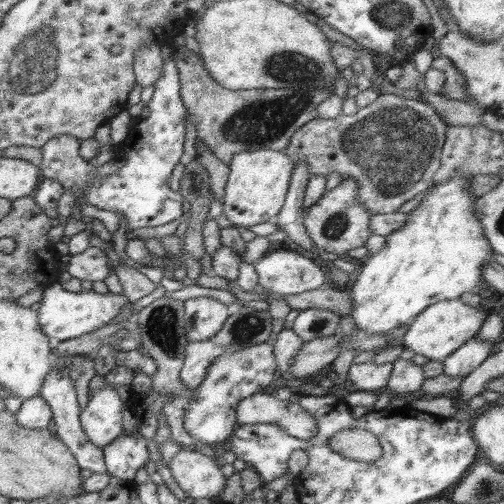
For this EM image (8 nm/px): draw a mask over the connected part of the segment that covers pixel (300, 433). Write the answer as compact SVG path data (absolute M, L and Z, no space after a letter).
M262 392L243 398L238 403L236 418L238 425L276 424L302 440L310 440L318 432L316 419L300 404Z

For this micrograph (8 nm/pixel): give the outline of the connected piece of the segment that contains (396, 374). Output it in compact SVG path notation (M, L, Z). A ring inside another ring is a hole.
M399 357L393 362L387 387L391 394L405 396L421 390L424 381L422 366L414 364L412 360Z

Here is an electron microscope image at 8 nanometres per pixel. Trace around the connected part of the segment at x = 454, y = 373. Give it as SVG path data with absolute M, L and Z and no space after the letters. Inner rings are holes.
M472 338L458 350L452 352L448 358L443 360L443 374L450 378L463 378L468 376L486 357L495 350L496 342L484 342L480 338Z

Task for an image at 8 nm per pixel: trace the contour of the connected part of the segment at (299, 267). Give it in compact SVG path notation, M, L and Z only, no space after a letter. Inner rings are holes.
M273 248L253 265L258 273L257 284L267 293L299 295L328 282L320 262L293 251Z

